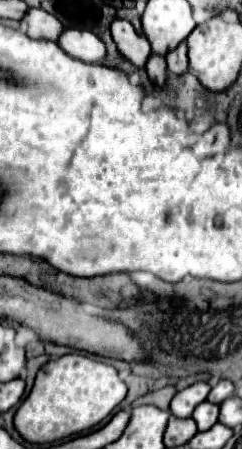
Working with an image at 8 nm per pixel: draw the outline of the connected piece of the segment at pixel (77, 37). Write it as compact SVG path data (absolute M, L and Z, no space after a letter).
M67 28L57 42L69 56L79 58L87 64L101 64L105 60L105 44L97 34L83 28Z

